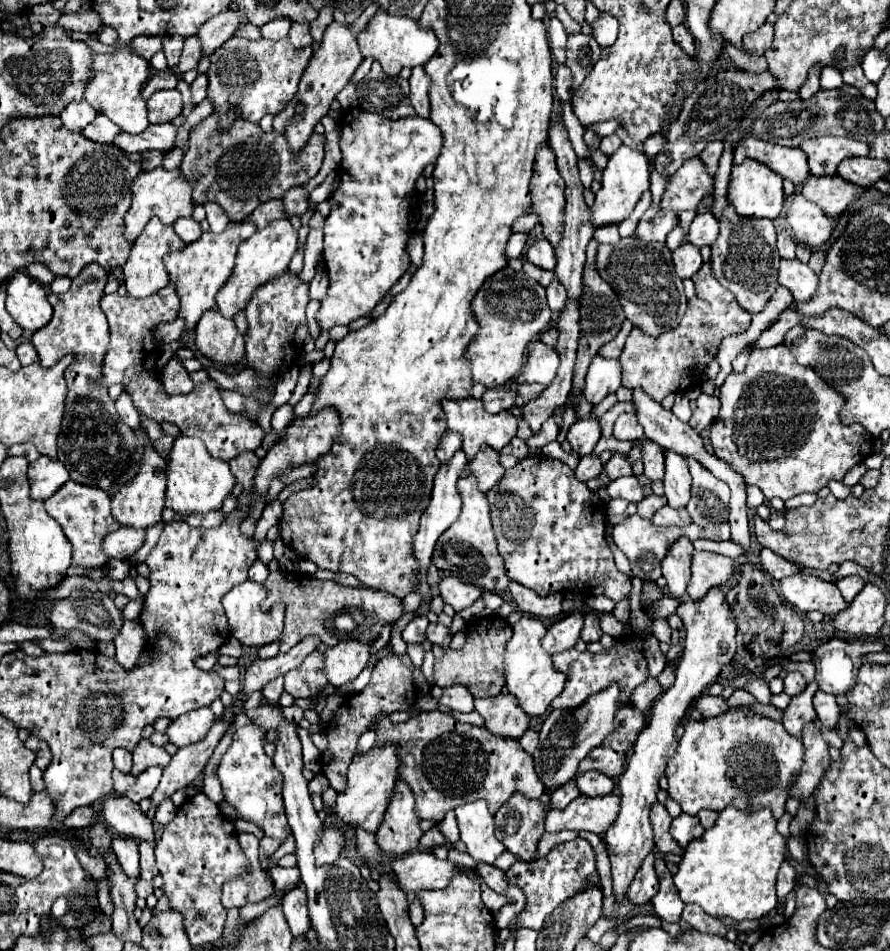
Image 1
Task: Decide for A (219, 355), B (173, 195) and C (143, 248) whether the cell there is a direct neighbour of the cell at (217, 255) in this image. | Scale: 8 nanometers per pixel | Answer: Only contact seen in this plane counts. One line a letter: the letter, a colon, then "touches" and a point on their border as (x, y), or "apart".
A: touches (202, 314)
B: apart
C: touches (164, 261)

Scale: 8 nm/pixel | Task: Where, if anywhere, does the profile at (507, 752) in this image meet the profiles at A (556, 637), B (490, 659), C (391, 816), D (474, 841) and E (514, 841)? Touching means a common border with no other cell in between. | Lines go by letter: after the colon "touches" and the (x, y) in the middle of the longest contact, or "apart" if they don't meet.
A: apart
B: apart
C: touches (413, 797)
D: touches (477, 800)
E: touches (514, 794)

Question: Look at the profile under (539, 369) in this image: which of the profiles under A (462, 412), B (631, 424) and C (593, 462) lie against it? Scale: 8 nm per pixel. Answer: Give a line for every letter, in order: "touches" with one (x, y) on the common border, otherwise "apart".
A: apart
B: apart
C: apart

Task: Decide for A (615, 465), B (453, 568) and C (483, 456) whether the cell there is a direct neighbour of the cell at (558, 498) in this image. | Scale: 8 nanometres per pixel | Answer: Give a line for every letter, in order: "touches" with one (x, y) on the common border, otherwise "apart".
A: apart
B: touches (495, 539)
C: touches (498, 482)

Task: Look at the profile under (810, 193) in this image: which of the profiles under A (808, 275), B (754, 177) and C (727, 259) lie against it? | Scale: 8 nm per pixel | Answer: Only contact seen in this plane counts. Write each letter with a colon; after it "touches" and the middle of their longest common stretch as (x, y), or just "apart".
A: apart
B: apart
C: apart

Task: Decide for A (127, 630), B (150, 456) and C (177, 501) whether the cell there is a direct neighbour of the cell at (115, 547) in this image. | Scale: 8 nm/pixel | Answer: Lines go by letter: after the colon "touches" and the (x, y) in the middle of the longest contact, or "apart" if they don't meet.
A: apart
B: touches (133, 527)
C: apart

